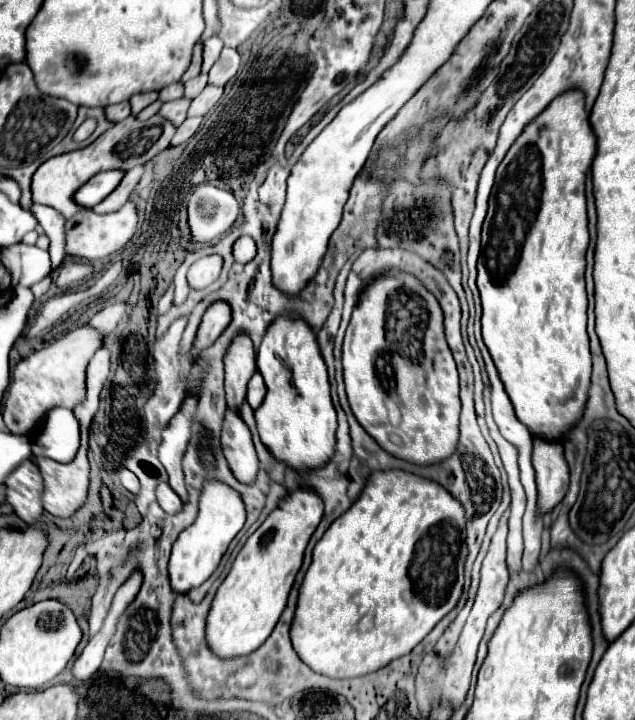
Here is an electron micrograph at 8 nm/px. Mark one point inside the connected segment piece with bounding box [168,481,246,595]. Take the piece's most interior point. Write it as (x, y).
(198, 550)

